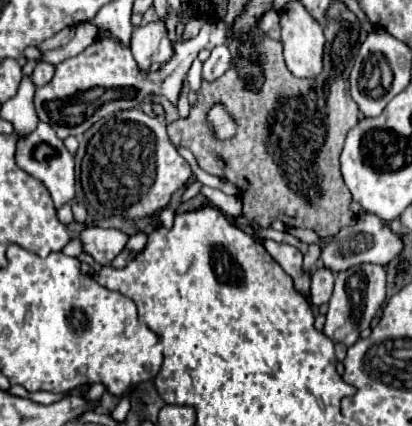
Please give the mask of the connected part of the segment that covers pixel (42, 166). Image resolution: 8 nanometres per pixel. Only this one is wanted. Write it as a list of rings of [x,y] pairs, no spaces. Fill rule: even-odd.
[[[38,123],[36,131],[32,131],[28,137],[24,139],[18,139],[18,151],[16,151],[16,163],[20,169],[24,169],[28,175],[40,179],[44,183],[44,187],[48,189],[56,209],[60,209],[62,205],[66,205],[74,195],[76,195],[76,173],[74,173],[74,157],[72,153],[64,147],[62,139],[56,137],[54,129],[48,125],[48,123]],[[42,145],[48,145],[52,149],[56,149],[56,155],[36,155],[38,153],[38,147]]]

